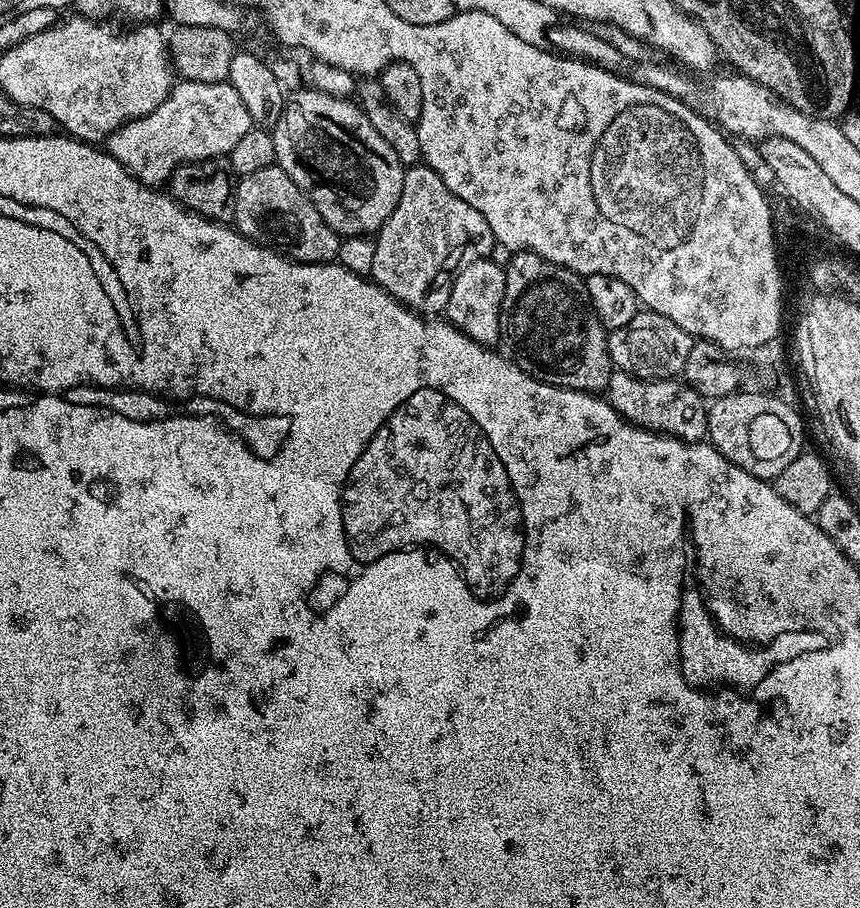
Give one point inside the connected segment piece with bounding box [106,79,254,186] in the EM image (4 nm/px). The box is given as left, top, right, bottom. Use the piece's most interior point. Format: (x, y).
(199, 120)

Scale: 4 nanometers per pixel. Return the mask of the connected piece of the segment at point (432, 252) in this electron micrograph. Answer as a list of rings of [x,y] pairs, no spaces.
[[[421,162],[411,165],[405,171],[402,182],[402,194],[394,214],[375,233],[376,249],[371,279],[379,288],[384,288],[399,304],[407,304],[413,310],[420,310],[423,304],[437,304],[440,310],[447,309],[448,295],[452,289],[452,279],[465,264],[472,260],[482,260],[493,255],[494,237],[486,218],[474,210],[458,194],[446,190],[446,182],[434,174],[434,170]]]

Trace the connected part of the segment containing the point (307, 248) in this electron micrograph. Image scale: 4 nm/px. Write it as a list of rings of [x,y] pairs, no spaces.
[[[274,163],[262,170],[254,170],[254,174],[239,177],[235,186],[234,227],[245,238],[264,248],[272,248],[281,256],[287,256],[298,264],[330,264],[336,260],[342,237],[330,230],[330,226],[326,226],[314,202],[310,202],[310,198],[296,185],[294,178],[290,178],[290,174],[286,174],[286,170],[282,170],[279,164]]]

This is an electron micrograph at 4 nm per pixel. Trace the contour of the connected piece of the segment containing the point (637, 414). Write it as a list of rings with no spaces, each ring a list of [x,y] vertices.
[[[613,371],[608,391],[606,393],[608,405],[619,416],[636,424],[639,428],[651,428],[675,440],[682,440],[686,444],[698,444],[708,438],[708,404],[704,397],[685,384],[683,379],[671,380],[643,380],[631,376],[629,372]]]

